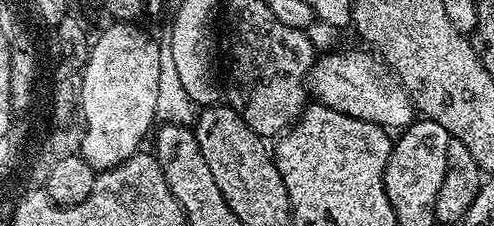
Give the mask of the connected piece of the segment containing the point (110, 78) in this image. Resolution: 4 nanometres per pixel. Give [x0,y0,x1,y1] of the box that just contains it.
[79,21,164,171]

